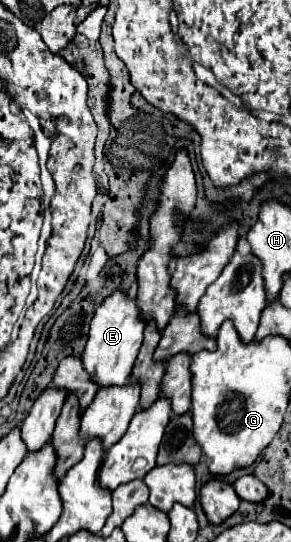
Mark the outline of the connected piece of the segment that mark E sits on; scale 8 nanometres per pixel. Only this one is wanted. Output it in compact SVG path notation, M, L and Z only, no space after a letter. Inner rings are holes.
M116 290L110 298L102 302L102 306L96 308L96 314L90 322L90 336L82 352L82 366L98 388L128 384L134 360L142 344L144 326L146 324L138 318L136 300L128 298L128 294L124 294L122 290Z

